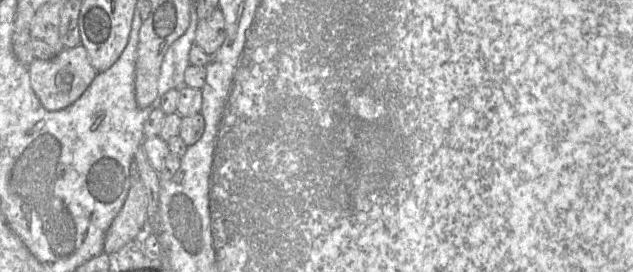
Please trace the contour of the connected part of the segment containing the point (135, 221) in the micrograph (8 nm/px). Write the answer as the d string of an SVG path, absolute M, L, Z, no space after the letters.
M140 179L132 180L127 198L120 212L113 219L111 225L106 231L103 251L108 256L114 256L123 246L125 246L130 241L136 239L137 237L141 237L144 233L152 233L148 231L147 226L146 189Z

